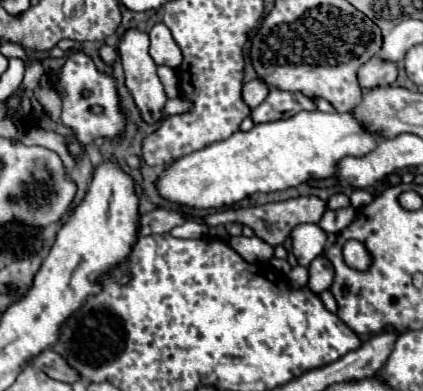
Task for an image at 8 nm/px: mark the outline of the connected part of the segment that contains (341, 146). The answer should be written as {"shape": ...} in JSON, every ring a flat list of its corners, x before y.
{"shape":[[304,111,284,121,254,125,250,131,236,131,228,139,176,159,158,175,156,189,176,205,222,209,258,191,282,191,308,179,332,177,336,161,370,153,376,147,376,139,360,129,352,113]]}

